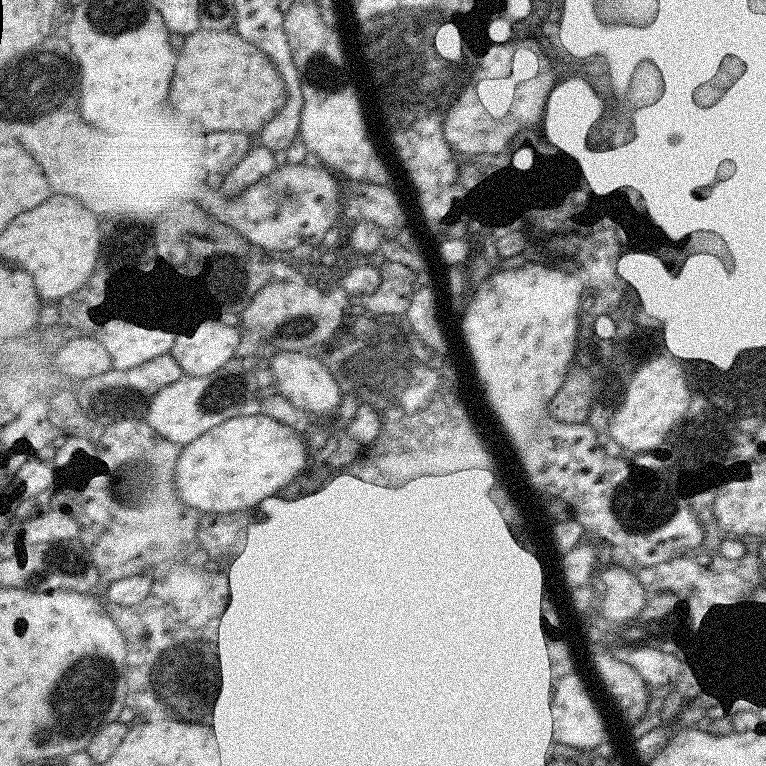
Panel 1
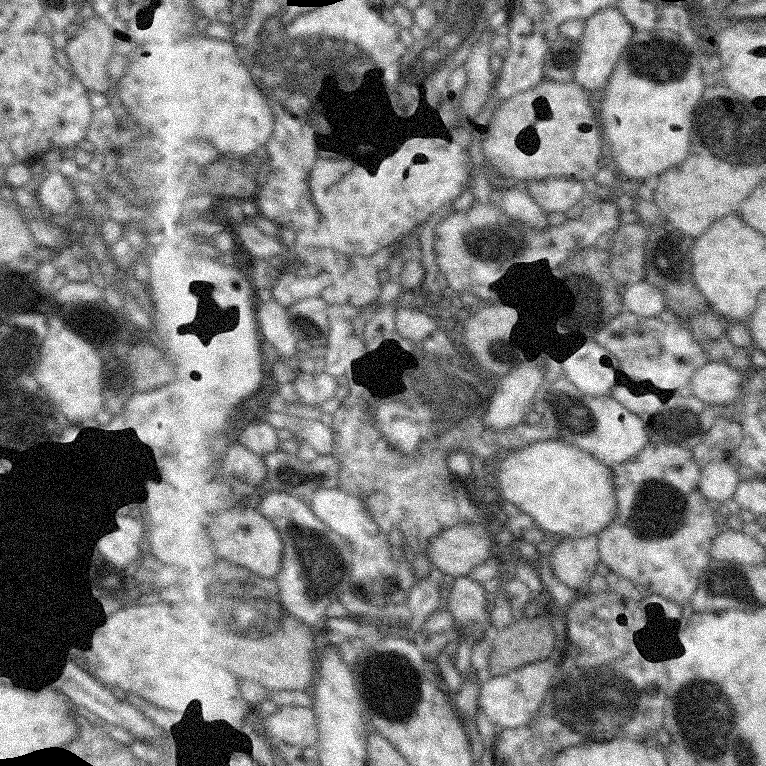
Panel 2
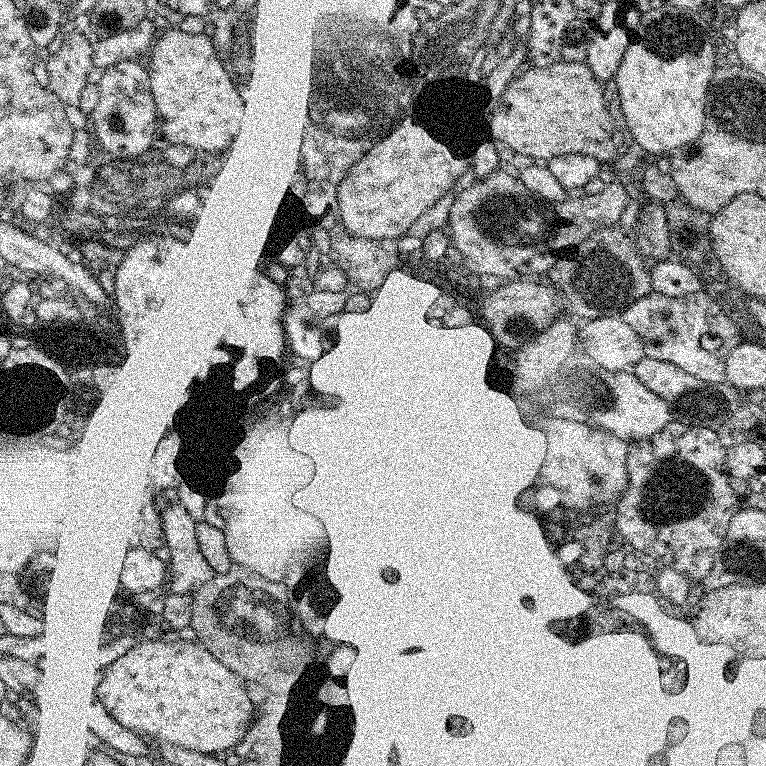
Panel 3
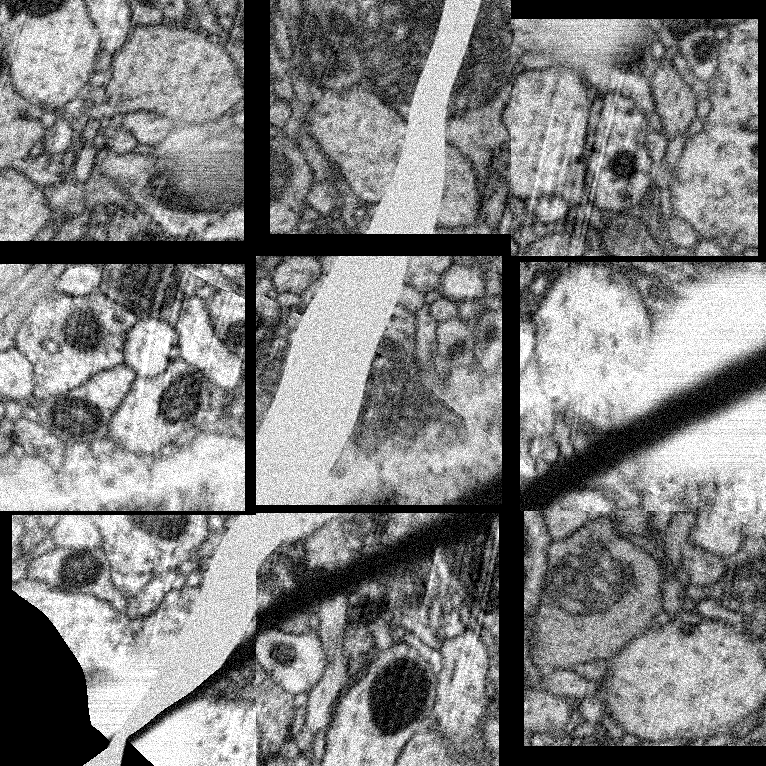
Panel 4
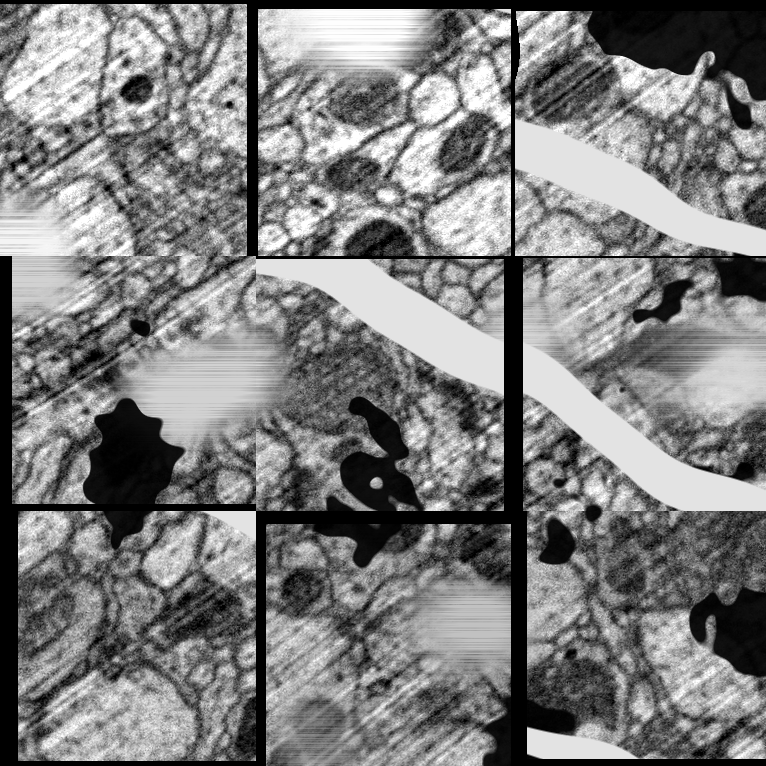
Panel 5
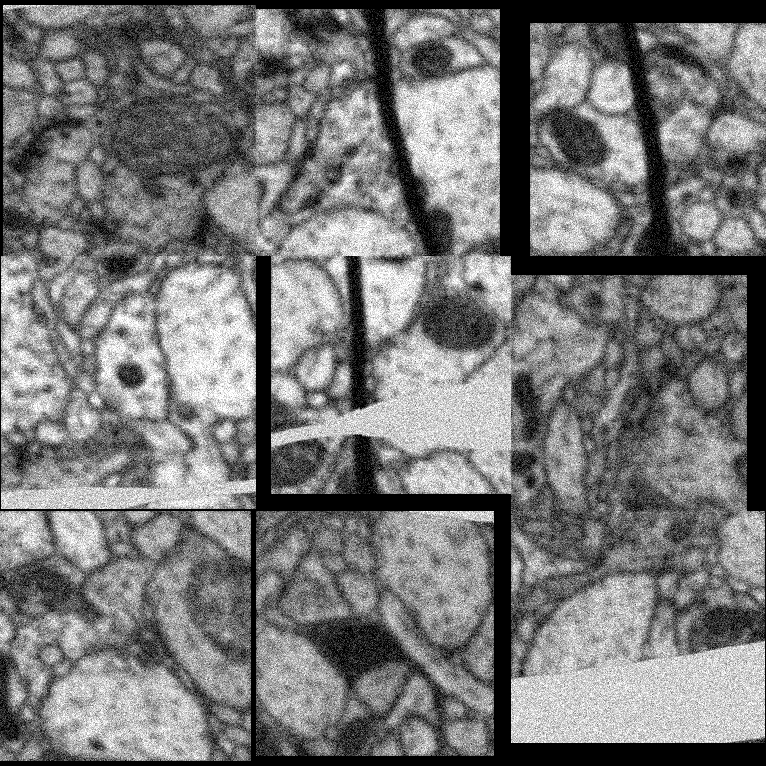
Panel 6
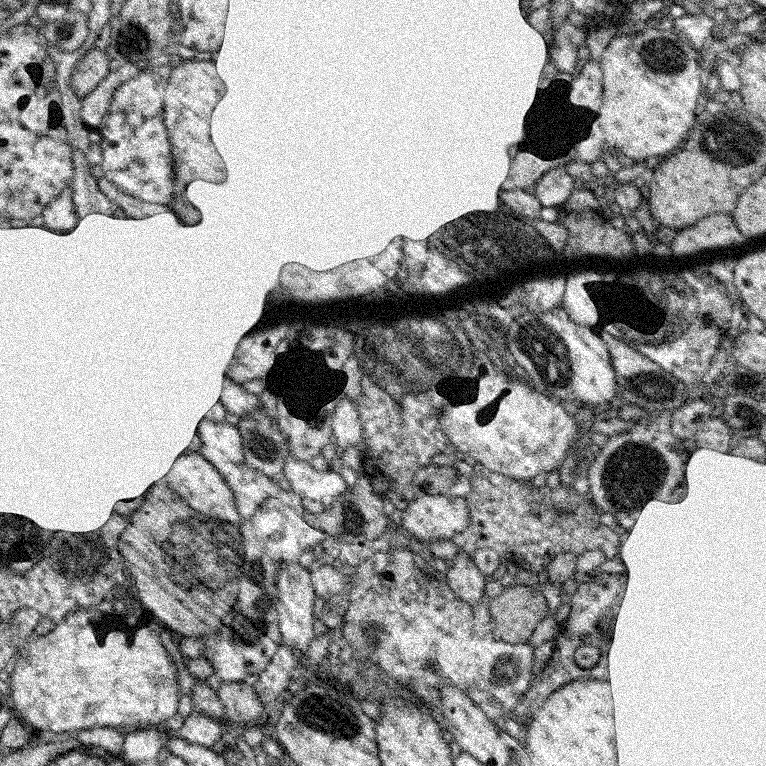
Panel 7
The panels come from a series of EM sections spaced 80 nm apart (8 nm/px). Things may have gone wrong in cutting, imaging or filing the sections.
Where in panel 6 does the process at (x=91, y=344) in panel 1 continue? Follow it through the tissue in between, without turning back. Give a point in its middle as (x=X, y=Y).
(x=736, y=131)

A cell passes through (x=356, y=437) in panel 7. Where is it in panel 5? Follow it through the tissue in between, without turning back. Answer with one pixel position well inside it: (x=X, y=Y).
(x=417, y=431)

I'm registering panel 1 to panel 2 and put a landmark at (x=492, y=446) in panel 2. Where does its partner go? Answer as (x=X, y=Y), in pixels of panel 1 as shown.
(x=322, y=415)

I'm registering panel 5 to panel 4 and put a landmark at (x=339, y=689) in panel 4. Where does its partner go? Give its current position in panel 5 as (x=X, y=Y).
(x=65, y=444)

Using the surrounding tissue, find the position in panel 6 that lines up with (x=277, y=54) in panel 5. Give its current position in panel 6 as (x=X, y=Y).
(x=728, y=38)

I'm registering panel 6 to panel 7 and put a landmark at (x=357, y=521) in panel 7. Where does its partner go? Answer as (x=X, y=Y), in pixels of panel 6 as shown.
(x=592, y=300)

